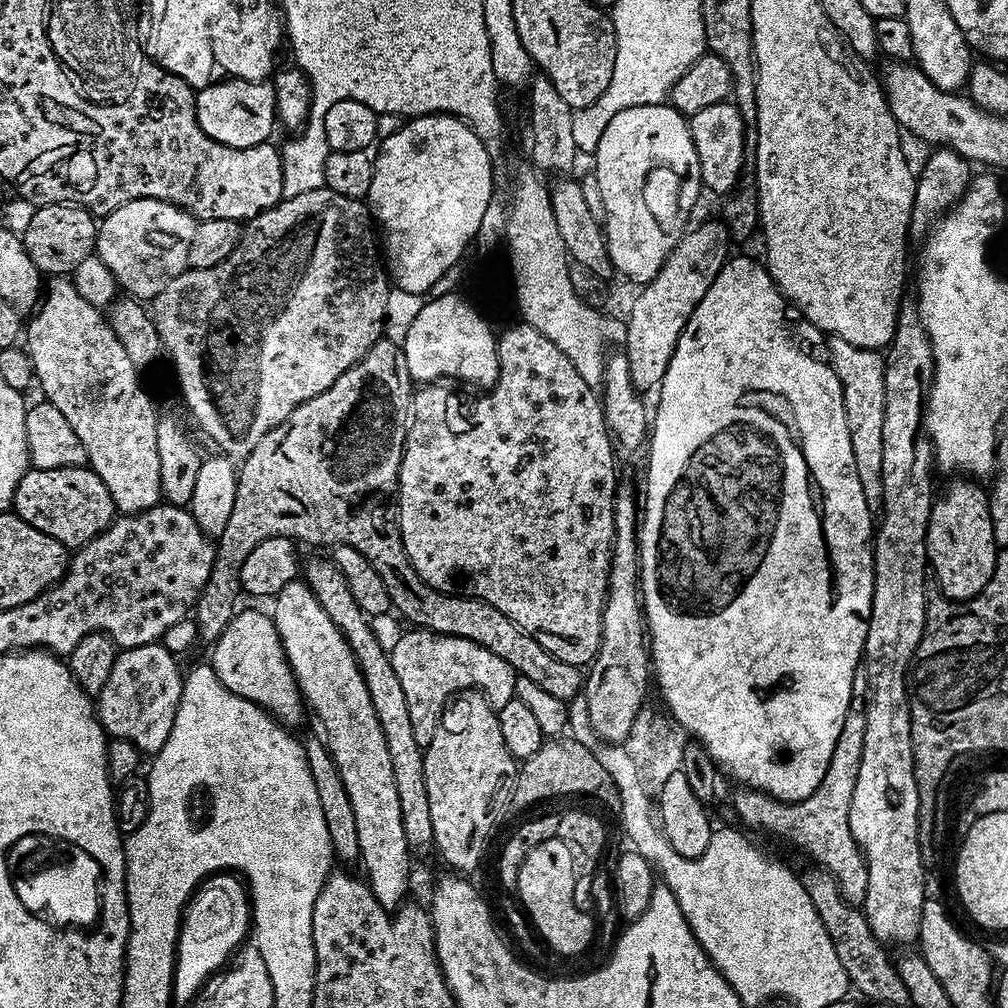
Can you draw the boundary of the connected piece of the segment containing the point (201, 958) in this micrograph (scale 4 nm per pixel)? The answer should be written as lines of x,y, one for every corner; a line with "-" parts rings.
220,872
207,877
185,905
177,935
176,962
173,967
173,1001
180,1004
206,972
219,965
225,953
240,938
245,927
245,897
237,877

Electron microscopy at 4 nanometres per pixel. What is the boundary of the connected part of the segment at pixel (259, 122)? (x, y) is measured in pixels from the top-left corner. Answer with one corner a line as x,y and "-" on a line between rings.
224,78
219,82
203,85
196,92
196,117
202,130
210,138
222,142
226,146
235,148
249,148
265,143
272,132
272,127
277,127
278,117
276,115
276,89
271,83
263,80
237,80
235,78

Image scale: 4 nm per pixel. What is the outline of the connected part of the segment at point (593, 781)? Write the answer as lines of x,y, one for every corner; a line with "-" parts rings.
548,738
529,760
519,765
514,785
514,804
524,808
539,800
552,800
555,796
593,796
612,810
619,809
620,792
614,786
610,774
606,774
602,762
582,742
574,738

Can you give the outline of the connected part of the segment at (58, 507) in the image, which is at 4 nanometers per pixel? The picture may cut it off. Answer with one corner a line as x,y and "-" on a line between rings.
87,466
58,470
29,467
18,482
12,502
16,515
30,522
34,530
42,530
42,534
62,542
69,550
93,540
99,532
107,530
118,515
106,482

